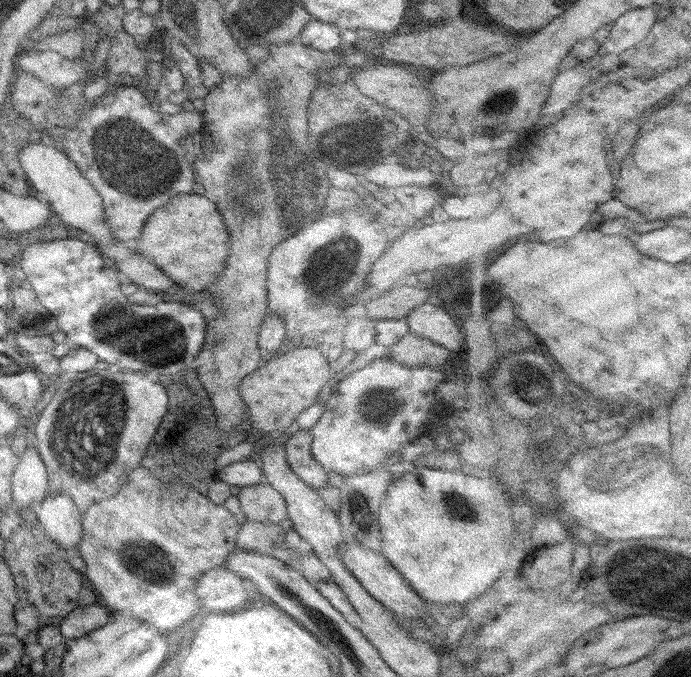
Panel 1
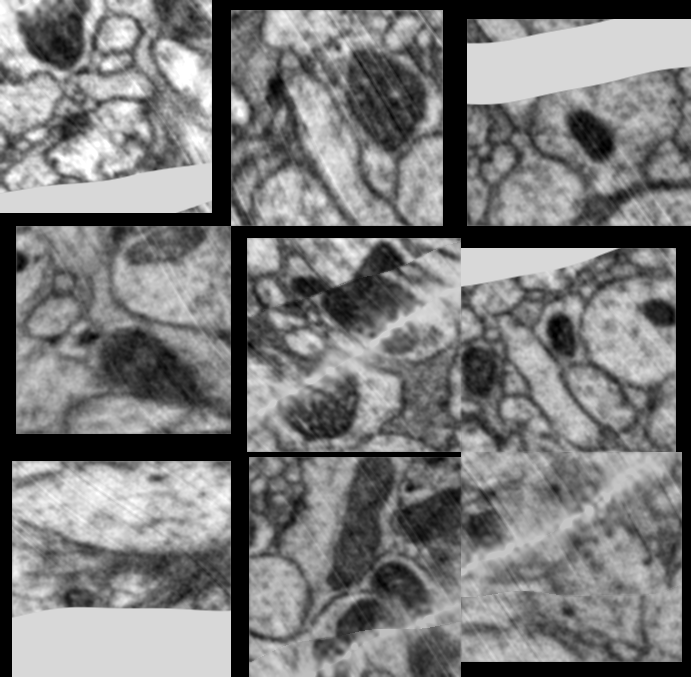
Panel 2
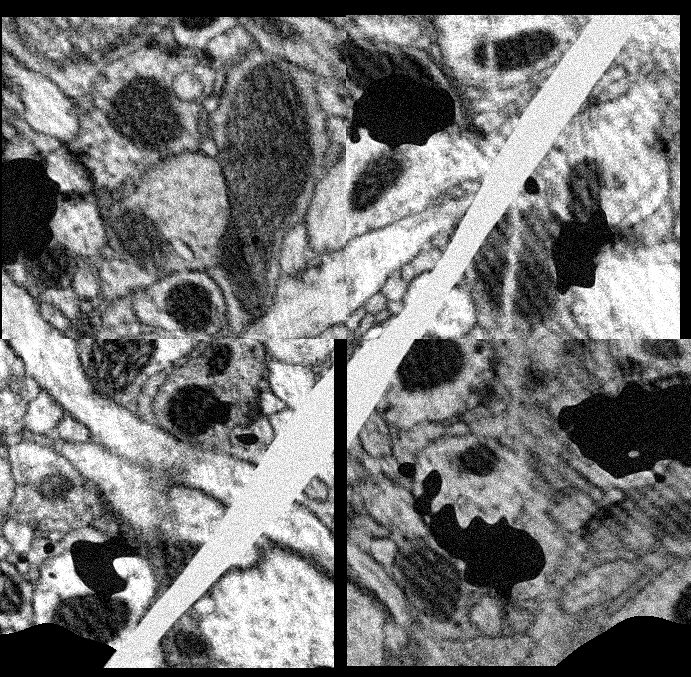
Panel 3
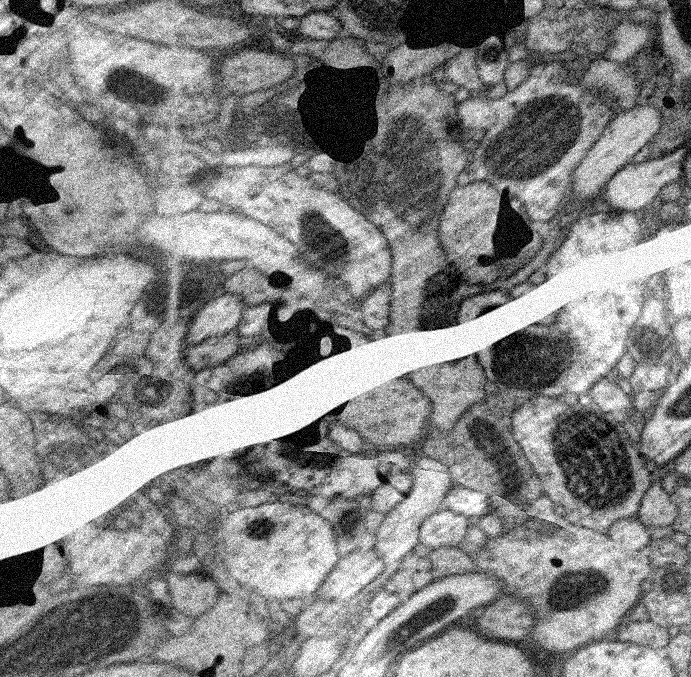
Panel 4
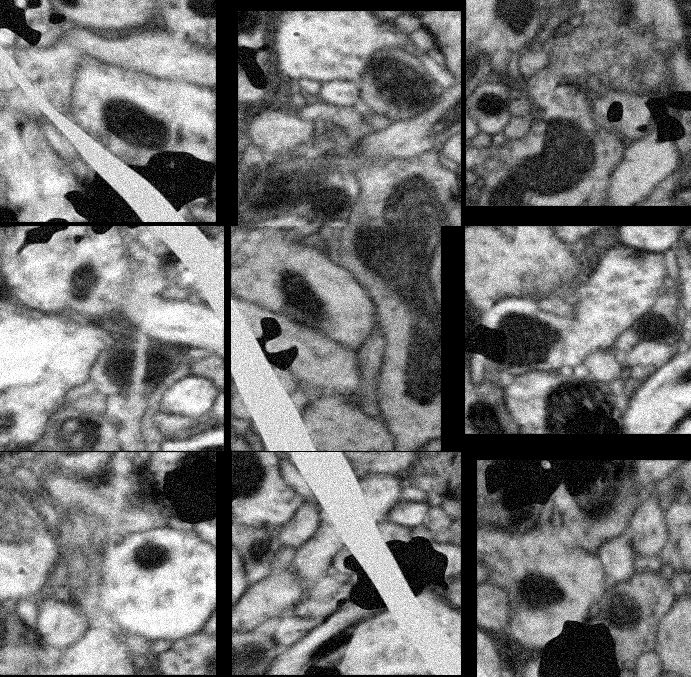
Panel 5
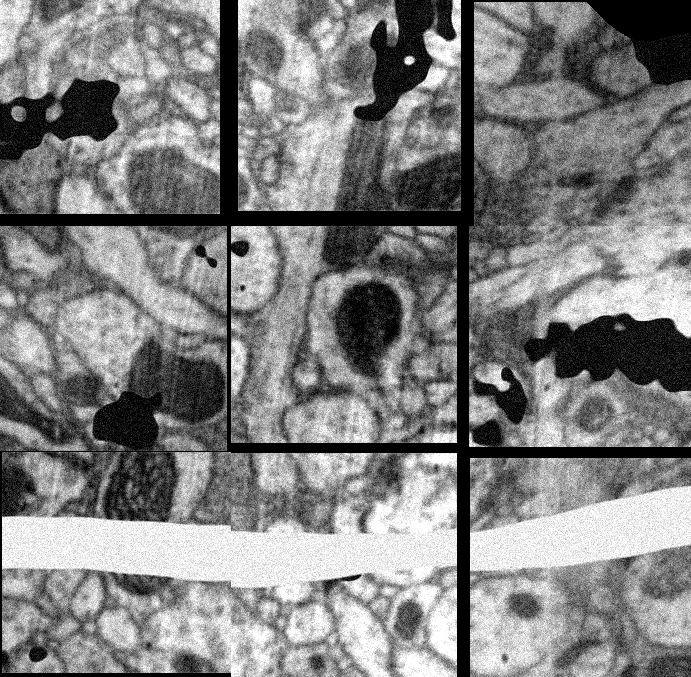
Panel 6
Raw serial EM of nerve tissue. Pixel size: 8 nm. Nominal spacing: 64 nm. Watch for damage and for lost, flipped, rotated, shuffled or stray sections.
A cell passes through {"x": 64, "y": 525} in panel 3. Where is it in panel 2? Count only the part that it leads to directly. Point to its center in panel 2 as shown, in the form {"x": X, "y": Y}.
{"x": 471, "y": 125}

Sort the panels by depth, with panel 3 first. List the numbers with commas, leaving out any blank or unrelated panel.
3, 5, 4, 1, 6, 2

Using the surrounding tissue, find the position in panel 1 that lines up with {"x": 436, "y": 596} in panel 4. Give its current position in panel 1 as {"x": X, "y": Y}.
{"x": 277, "y": 570}

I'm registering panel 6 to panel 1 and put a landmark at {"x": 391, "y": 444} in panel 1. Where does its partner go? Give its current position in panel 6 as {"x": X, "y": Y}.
{"x": 449, "y": 519}

